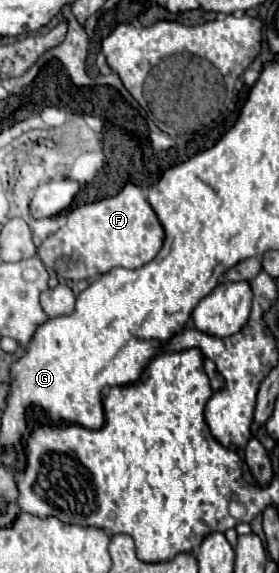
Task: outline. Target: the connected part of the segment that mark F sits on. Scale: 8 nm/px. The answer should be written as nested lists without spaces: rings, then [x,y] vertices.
[[[127,184],[119,194],[91,204],[77,206],[67,216],[67,224],[55,234],[47,236],[39,246],[37,256],[59,278],[85,280],[105,274],[111,268],[139,268],[153,260],[165,240],[163,226],[147,202],[143,190]]]

